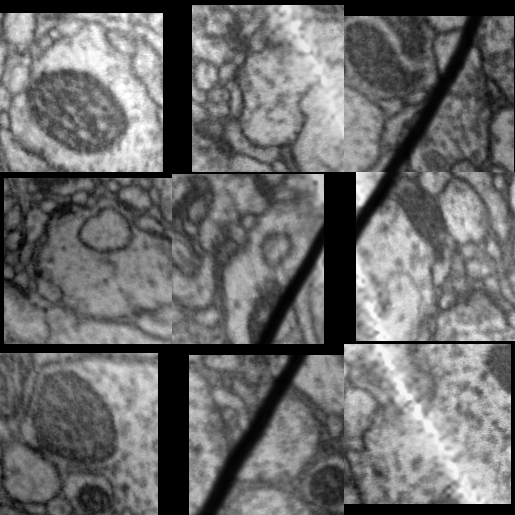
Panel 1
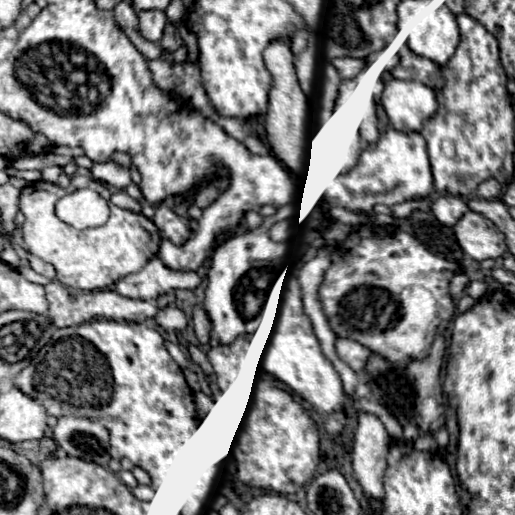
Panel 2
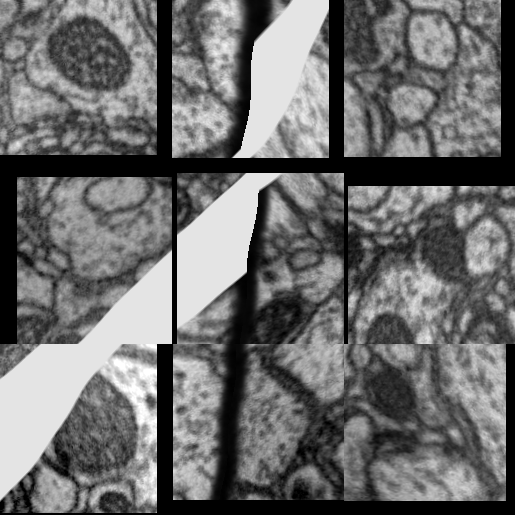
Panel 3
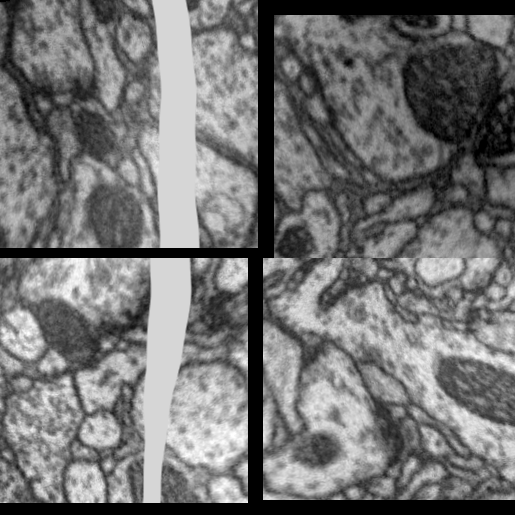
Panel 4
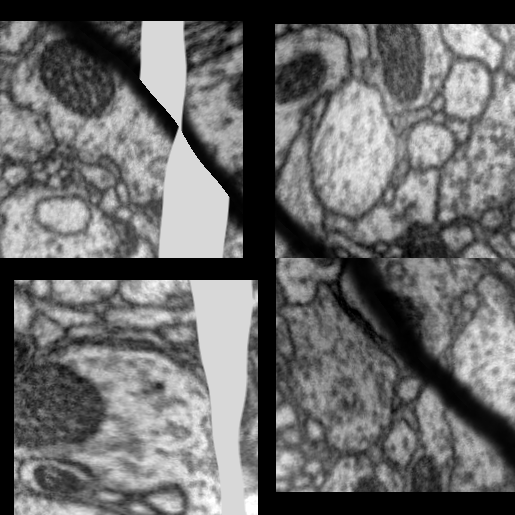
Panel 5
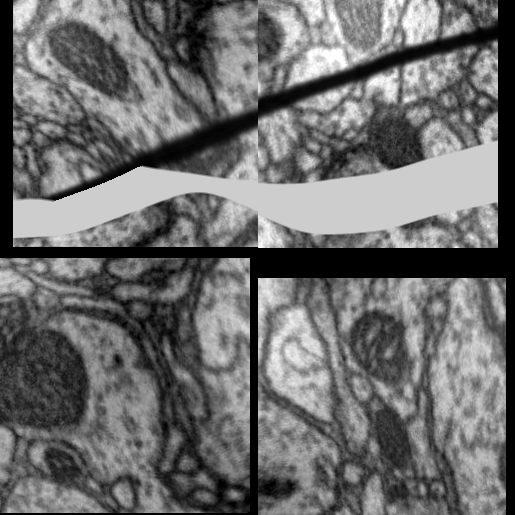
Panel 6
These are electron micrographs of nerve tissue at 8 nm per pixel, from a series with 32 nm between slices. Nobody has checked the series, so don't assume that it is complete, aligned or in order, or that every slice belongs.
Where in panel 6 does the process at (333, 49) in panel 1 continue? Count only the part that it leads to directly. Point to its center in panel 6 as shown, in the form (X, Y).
(310, 2)

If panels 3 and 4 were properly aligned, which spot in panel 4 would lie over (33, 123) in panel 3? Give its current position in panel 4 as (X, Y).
(506, 316)

